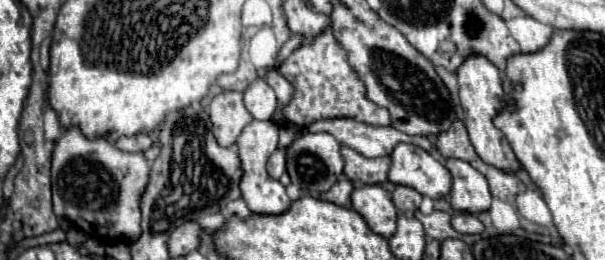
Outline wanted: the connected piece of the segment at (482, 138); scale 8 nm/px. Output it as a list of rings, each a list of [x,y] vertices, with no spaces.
[[[469,55],[457,69],[457,85],[459,85],[459,101],[465,115],[465,127],[469,133],[469,141],[475,147],[475,153],[483,161],[489,161],[489,165],[497,165],[497,169],[515,173],[519,169],[519,161],[515,159],[505,135],[493,125],[493,117],[505,107],[499,69],[483,55]]]

